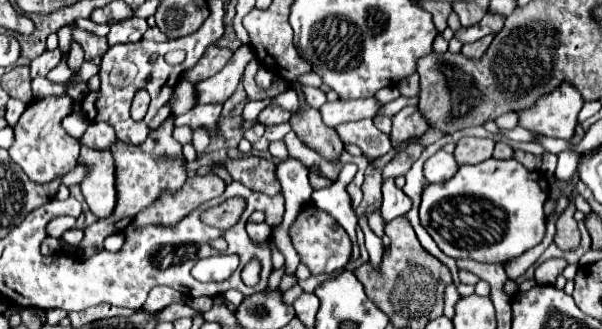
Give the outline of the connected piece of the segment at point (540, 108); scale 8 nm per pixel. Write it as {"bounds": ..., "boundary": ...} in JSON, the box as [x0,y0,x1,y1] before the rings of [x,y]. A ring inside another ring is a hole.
{"bounds":[519,85,583,139],"boundary":[[[561,85],[555,93],[539,99],[535,107],[519,113],[519,125],[557,139],[571,139],[577,127],[577,115],[583,107],[581,95],[571,85]]]}

